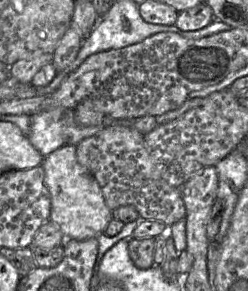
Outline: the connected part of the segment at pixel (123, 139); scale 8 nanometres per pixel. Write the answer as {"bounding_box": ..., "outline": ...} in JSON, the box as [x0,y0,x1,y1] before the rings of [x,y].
{"bounding_box":[76,125,186,226],"outline":[[[112,125],[99,133],[83,139],[76,145],[78,163],[83,166],[99,184],[107,207],[113,211],[120,206],[132,205],[142,220],[159,220],[167,226],[186,217],[186,207],[178,187],[169,185],[157,169],[144,143],[144,135],[133,127]]]}

